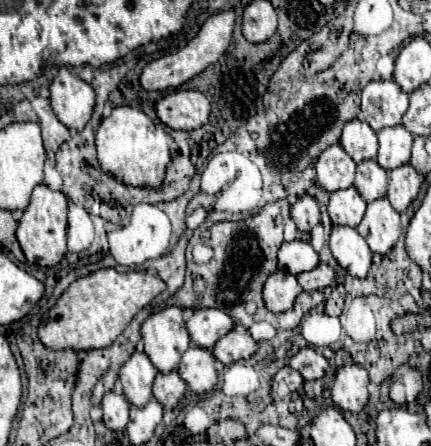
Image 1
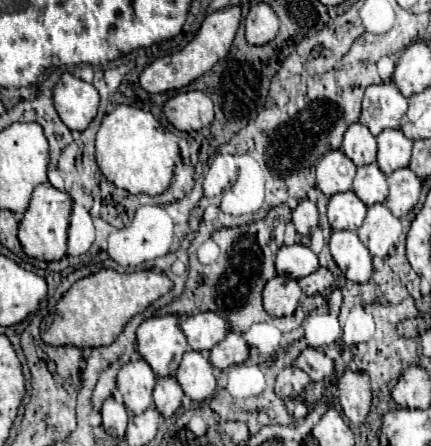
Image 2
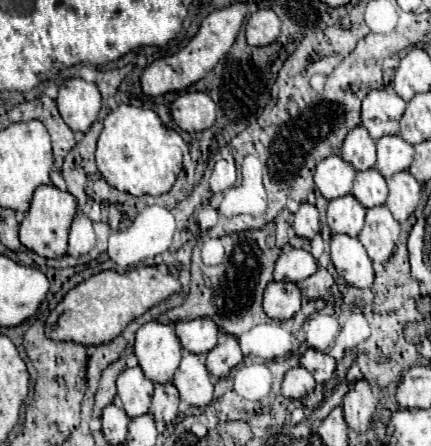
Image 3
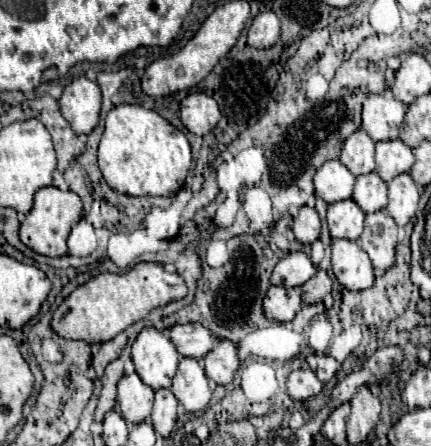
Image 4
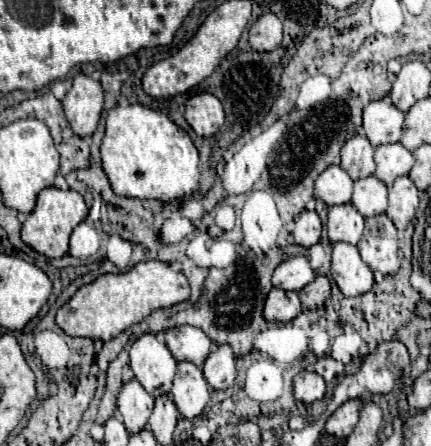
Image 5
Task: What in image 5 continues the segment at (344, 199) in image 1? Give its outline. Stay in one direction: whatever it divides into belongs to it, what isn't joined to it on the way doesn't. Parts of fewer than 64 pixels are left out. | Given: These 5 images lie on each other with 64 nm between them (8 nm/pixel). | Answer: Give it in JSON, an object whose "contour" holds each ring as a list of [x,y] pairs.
{"contour":[[[352,204],[332,206],[328,212],[328,238],[330,242],[356,244],[364,230],[364,216]]]}

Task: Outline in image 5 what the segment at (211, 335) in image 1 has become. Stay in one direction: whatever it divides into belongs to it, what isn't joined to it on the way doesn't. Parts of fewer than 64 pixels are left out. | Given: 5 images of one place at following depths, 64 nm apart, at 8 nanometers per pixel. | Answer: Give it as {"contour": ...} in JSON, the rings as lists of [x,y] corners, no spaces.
{"contour":[[[176,326],[166,330],[166,344],[176,360],[188,360],[202,366],[208,352],[212,350],[212,340],[202,328],[196,326]]]}

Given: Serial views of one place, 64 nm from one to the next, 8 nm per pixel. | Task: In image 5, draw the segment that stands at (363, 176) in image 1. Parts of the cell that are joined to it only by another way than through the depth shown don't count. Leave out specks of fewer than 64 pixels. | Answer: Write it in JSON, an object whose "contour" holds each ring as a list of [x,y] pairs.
{"contour":[[[366,176],[354,182],[352,204],[362,216],[376,216],[386,212],[386,184],[376,176]]]}

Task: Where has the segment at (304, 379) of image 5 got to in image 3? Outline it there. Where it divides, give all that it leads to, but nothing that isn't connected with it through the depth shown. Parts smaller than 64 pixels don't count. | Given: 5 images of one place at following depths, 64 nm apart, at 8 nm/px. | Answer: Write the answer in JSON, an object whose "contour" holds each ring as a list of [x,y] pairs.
{"contour":[[[298,366],[298,368],[292,368],[286,372],[286,376],[282,380],[282,394],[286,398],[294,400],[294,398],[306,396],[310,390],[314,390],[314,386],[316,386],[316,382],[314,382],[312,374],[306,368]]]}

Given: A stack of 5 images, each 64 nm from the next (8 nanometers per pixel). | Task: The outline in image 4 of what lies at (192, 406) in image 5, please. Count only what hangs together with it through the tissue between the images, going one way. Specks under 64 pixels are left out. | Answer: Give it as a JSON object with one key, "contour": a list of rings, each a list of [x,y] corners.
{"contour":[[[182,358],[172,380],[172,392],[188,412],[200,412],[208,406],[212,390],[202,364],[196,358]]]}

